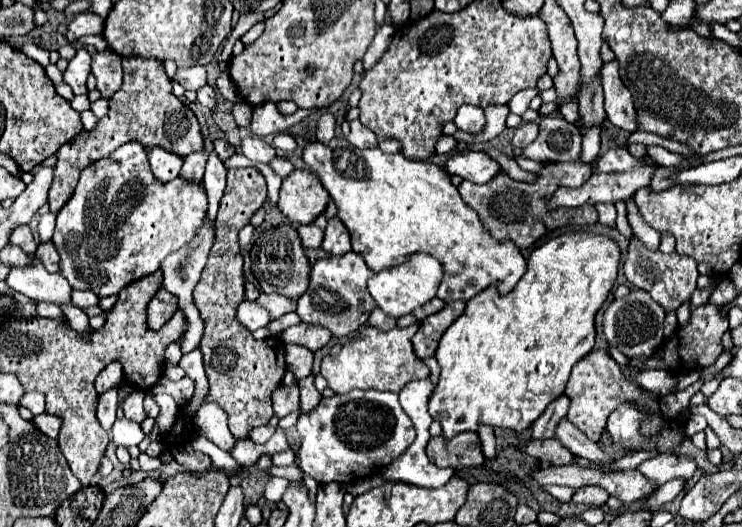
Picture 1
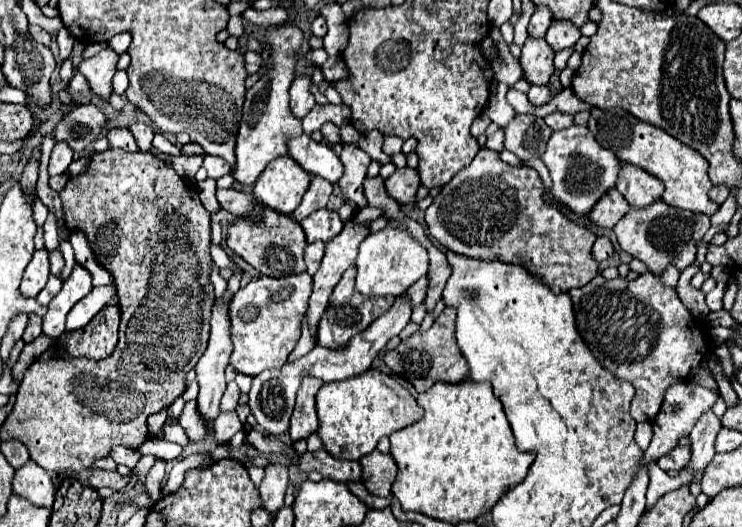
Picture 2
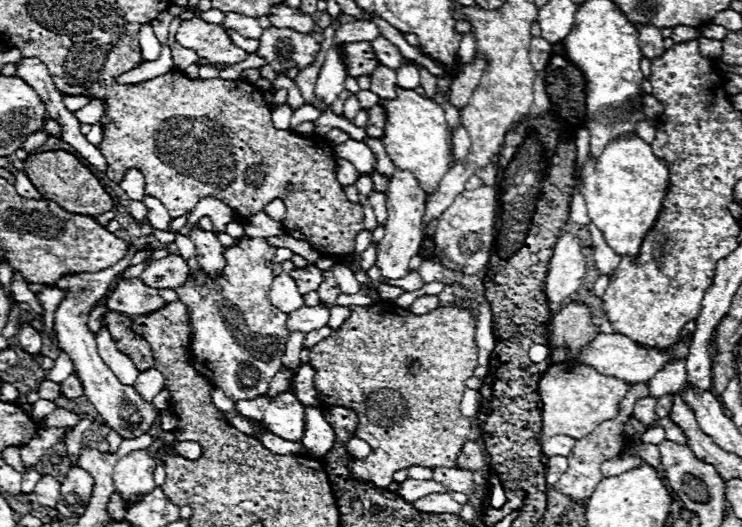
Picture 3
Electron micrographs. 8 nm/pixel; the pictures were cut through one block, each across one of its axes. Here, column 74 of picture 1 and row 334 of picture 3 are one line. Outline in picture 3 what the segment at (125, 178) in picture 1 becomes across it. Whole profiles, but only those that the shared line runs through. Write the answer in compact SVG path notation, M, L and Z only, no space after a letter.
M244 234L236 238L234 246L222 250L226 266L220 278L210 280L206 272L200 270L196 278L190 276L190 280L186 280L184 286L176 288L178 300L190 312L190 360L194 368L206 380L210 380L212 386L222 388L222 392L232 402L258 396L260 390L256 388L256 382L272 380L274 374L282 368L282 358L290 332L286 332L288 314L278 312L278 308L274 308L268 300L268 292L274 280L274 264L270 262L274 254L276 254L276 246L270 246L266 238L252 238Z

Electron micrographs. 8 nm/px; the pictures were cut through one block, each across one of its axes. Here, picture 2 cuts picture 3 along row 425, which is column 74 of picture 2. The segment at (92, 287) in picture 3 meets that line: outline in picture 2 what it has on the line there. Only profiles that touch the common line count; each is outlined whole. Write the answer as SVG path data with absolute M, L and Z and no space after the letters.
M80 104L60 118L54 128L54 140L56 144L66 142L74 152L82 152L98 138L104 124L106 118L94 104Z

